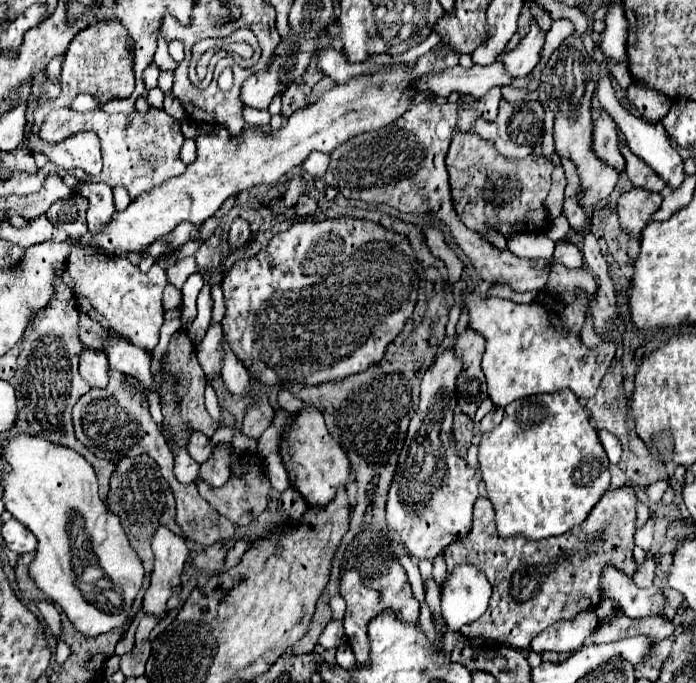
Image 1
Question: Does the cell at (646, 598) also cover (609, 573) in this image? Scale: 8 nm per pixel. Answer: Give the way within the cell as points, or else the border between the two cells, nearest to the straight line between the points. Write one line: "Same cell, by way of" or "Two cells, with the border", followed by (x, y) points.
Same cell, by way of (640, 603), (631, 607)

